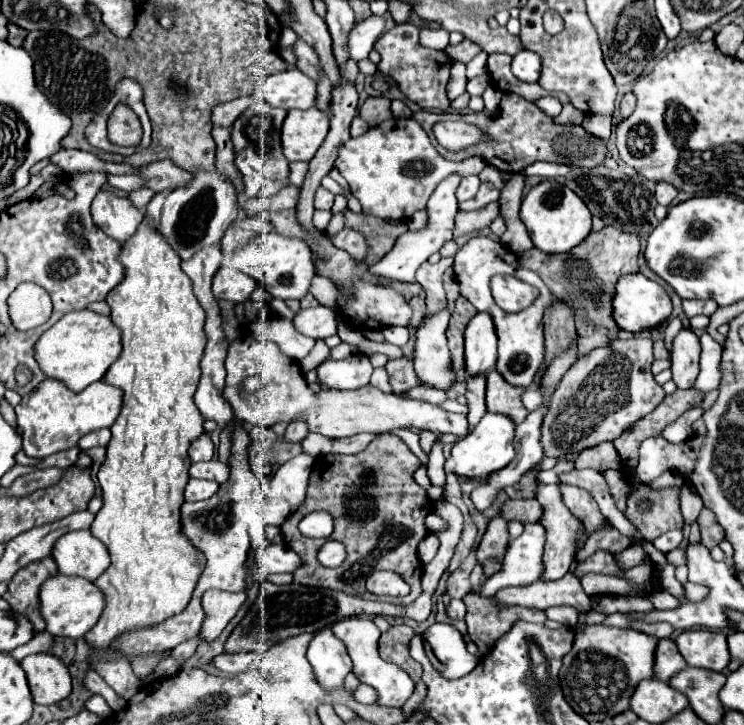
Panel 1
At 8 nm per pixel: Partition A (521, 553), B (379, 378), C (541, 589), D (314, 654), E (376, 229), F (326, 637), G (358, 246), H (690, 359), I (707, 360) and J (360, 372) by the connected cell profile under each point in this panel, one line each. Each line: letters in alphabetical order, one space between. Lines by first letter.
A
B
C
D F
E
G
H
I
J

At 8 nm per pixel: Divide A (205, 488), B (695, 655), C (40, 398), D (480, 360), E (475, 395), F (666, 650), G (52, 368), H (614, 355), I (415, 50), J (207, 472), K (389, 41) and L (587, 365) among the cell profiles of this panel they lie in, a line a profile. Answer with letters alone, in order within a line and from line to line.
A
B
C
D
E
F
G
H L
I K
J

